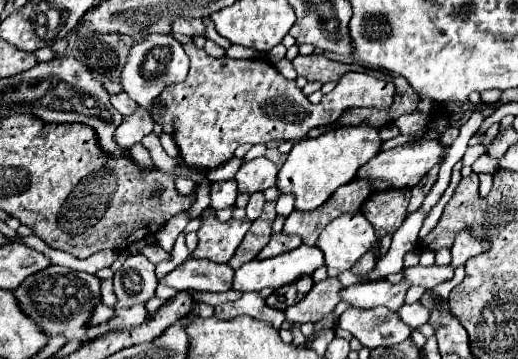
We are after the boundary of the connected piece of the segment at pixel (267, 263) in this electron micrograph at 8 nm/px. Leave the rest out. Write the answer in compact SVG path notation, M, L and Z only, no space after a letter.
M301 245L289 253L271 259L263 261L253 259L245 263L235 271L233 289L239 291L259 291L263 287L279 289L303 275L313 275L313 271L319 269L321 265L325 265L323 253L317 247Z

